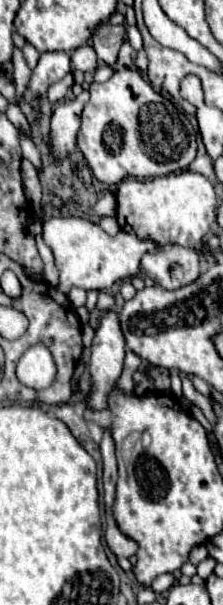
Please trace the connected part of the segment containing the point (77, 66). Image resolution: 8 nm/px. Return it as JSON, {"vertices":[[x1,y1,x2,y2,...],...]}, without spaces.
{"vertices":[[84,44,72,52,72,68,74,70,96,70,96,52,92,46]]}

